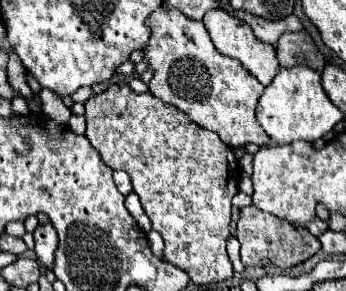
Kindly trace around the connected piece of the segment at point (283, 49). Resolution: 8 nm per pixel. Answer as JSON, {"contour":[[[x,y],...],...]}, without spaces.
{"contour":[[[288,32],[282,34],[276,42],[276,52],[280,60],[280,68],[292,68],[292,66],[308,66],[314,70],[324,68],[322,52],[316,48],[308,32]]]}

